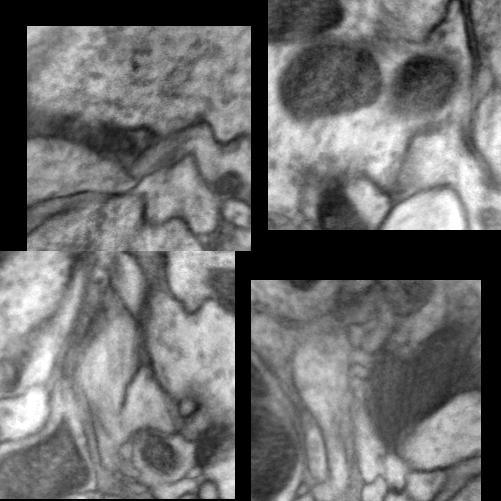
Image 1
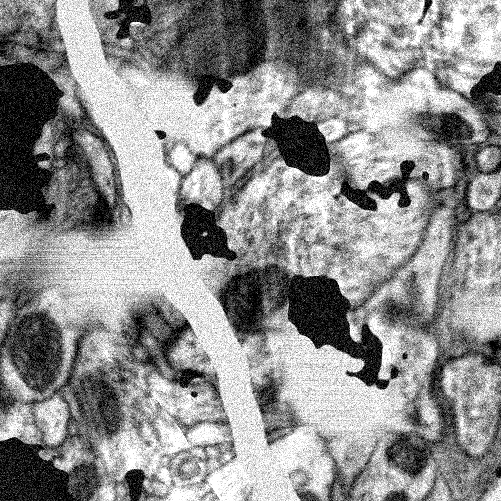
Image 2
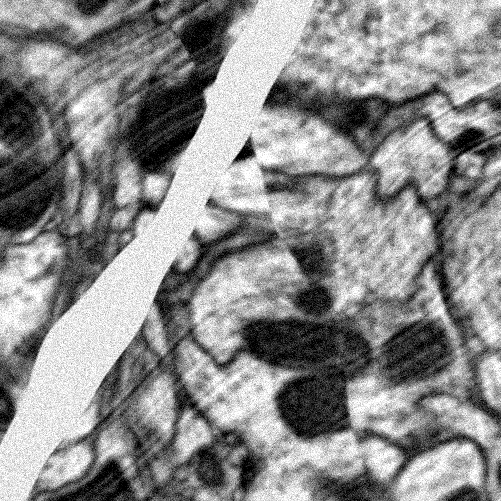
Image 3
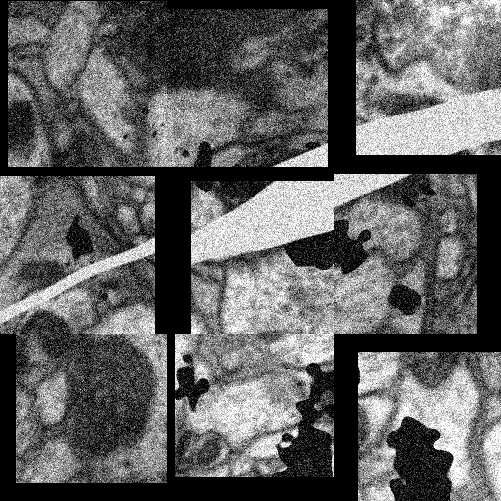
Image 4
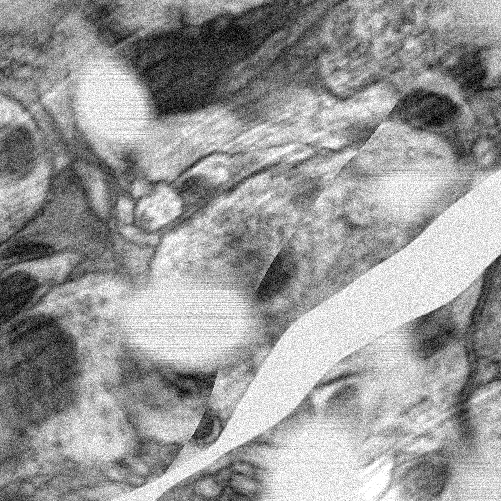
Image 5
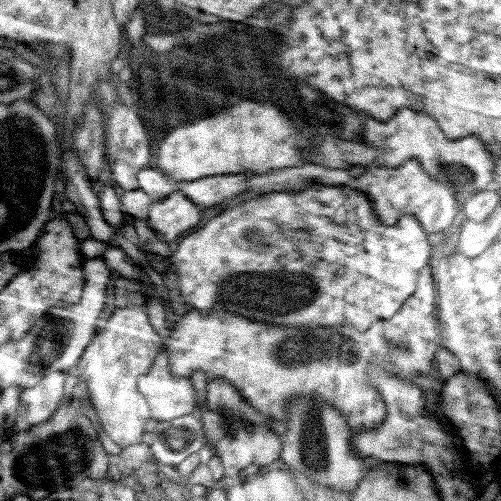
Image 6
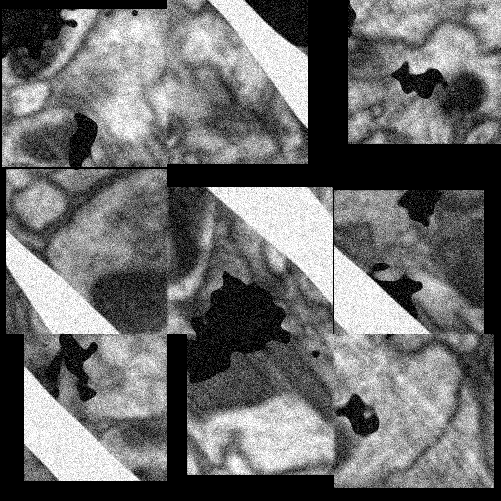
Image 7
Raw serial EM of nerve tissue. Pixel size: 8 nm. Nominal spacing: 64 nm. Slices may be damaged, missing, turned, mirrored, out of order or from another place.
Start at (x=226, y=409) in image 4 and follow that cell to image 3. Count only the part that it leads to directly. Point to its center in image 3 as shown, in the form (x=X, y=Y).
(x=192, y=429)

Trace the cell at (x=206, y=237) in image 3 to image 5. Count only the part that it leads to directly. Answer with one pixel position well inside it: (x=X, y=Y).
(x=213, y=172)

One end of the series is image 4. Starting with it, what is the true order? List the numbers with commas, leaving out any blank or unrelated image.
4, 5, 2, 7, 6, 1, 3

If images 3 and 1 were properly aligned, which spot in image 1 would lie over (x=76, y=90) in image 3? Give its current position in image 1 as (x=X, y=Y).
(x=302, y=360)

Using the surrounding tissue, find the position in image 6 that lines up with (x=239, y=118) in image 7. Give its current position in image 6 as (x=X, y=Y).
(x=247, y=419)

